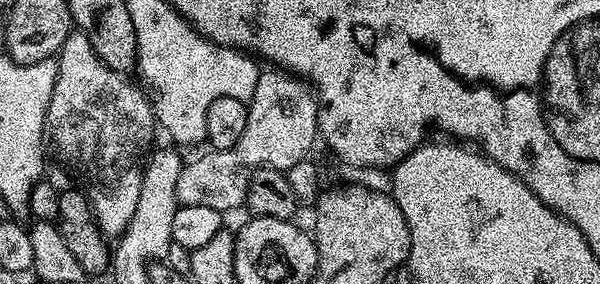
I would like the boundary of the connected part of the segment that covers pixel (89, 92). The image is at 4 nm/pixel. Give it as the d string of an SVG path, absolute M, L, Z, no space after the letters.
M74 29L65 39L56 59L57 72L54 93L51 94L45 119L45 138L52 148L68 163L84 173L92 183L86 194L95 213L100 231L110 239L119 238L136 211L143 175L142 162L149 150L154 129L155 110L149 96L134 85L123 72L110 69L90 45L88 36Z

